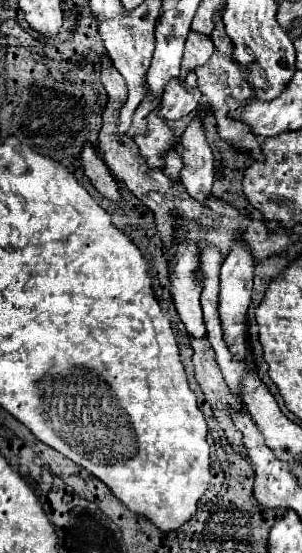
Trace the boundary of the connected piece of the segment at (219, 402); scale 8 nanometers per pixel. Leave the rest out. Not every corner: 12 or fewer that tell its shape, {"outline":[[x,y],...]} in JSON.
{"outline":[[207,338],[191,340],[195,378],[215,420],[239,434],[231,412],[243,404],[231,394]]}

